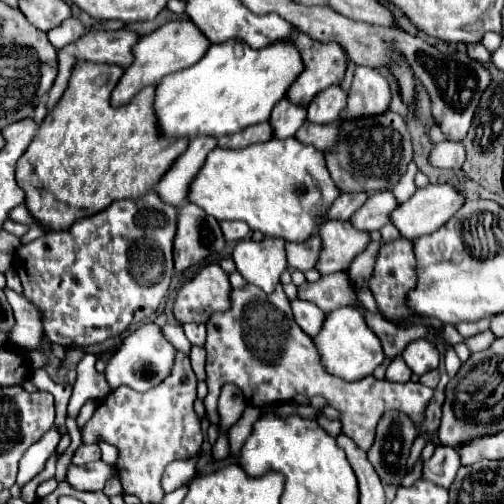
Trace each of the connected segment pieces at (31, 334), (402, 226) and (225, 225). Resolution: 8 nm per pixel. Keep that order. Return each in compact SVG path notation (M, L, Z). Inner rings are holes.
M4 289L12 309L14 309L14 317L16 317L16 327L10 333L10 339L26 349L38 349L40 341L42 341L42 321L40 321L40 313L36 309L32 309L32 305L22 299L22 295L14 293L12 289Z
M450 183L428 185L424 189L418 189L408 201L400 203L400 207L396 207L396 211L392 211L392 225L398 227L402 237L414 241L422 235L430 235L436 229L440 229L448 219L452 219L452 215L464 205L464 201L466 201L466 195Z
M220 221L222 233L226 237L226 241L240 241L244 237L248 237L250 227L244 221Z

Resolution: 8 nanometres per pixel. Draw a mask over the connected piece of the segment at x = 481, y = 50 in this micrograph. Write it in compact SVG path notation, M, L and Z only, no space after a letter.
M480 43L468 45L468 55L472 59L476 59L476 61L482 61L482 63L490 63L490 59L492 59L492 53L484 45L480 45Z

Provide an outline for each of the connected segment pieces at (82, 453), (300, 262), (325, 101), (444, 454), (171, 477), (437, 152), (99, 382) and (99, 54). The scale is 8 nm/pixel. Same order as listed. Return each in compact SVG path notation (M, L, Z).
M80 445L78 451L74 453L72 463L84 465L84 463L90 463L90 461L96 461L96 459L100 459L100 447L98 445Z
M318 235L308 239L308 243L286 243L288 265L304 273L316 267L320 251L322 251L322 239Z
M340 85L320 91L308 105L308 121L312 123L336 121L340 113L346 109L346 101L348 101L348 91L344 91Z
M438 445L434 455L424 463L424 475L422 477L448 489L456 477L456 471L460 469L460 465L462 463L460 463L460 455L456 449Z
M198 455L172 461L164 471L164 481L162 481L164 493L170 493L170 491L186 485L196 475L196 463L198 463Z
M444 141L438 143L434 147L434 151L430 153L430 163L434 167L442 167L442 169L460 169L466 161L466 149L460 141Z
M86 353L86 355L82 357L82 361L78 363L78 379L76 379L76 383L74 383L74 391L72 391L72 397L70 397L70 403L68 403L68 411L66 411L68 417L70 417L70 415L76 417L78 411L80 411L80 407L82 407L90 397L94 397L94 399L104 399L104 397L112 391L112 387L108 385L104 373L98 373L98 371L96 371L96 367L94 367L96 359L98 359L96 355Z
M120 29L120 31L88 31L86 35L82 35L78 41L74 43L68 43L66 47L62 47L58 51L58 61L60 61L60 71L58 71L58 77L48 93L48 99L46 99L46 107L52 109L58 99L62 97L62 93L66 91L68 87L68 79L72 75L72 69L78 61L92 61L92 63L108 63L108 65L118 65L118 67L128 67L132 63L132 45L138 41L138 33L134 31L128 31L128 29Z

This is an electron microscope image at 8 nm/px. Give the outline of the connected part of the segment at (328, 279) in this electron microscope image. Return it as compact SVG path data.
M340 271L340 273L332 273L332 275L324 275L320 281L316 283L302 283L298 287L298 299L304 301L312 301L316 303L324 313L330 313L338 307L350 305L352 301L356 301L356 295L350 287L348 281L348 273Z

